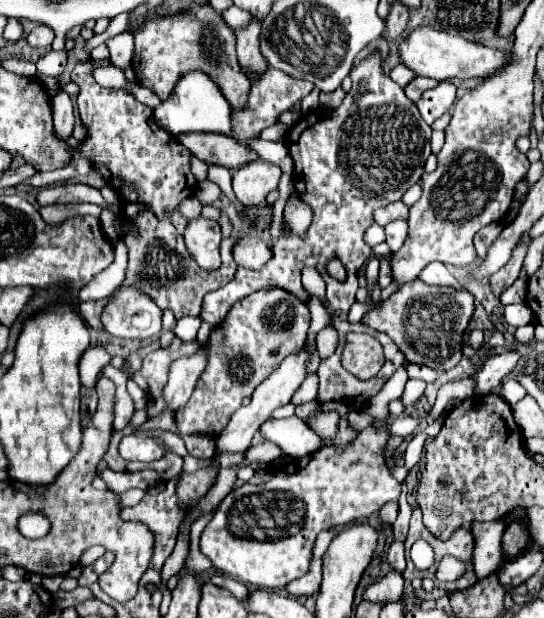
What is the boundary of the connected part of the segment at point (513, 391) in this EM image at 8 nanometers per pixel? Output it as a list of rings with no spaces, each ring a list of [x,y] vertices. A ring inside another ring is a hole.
[[[505,380],[505,382],[501,384],[501,396],[503,396],[503,400],[507,400],[507,404],[511,404],[511,406],[515,406],[525,394],[527,394],[525,388],[523,388],[517,380]]]

